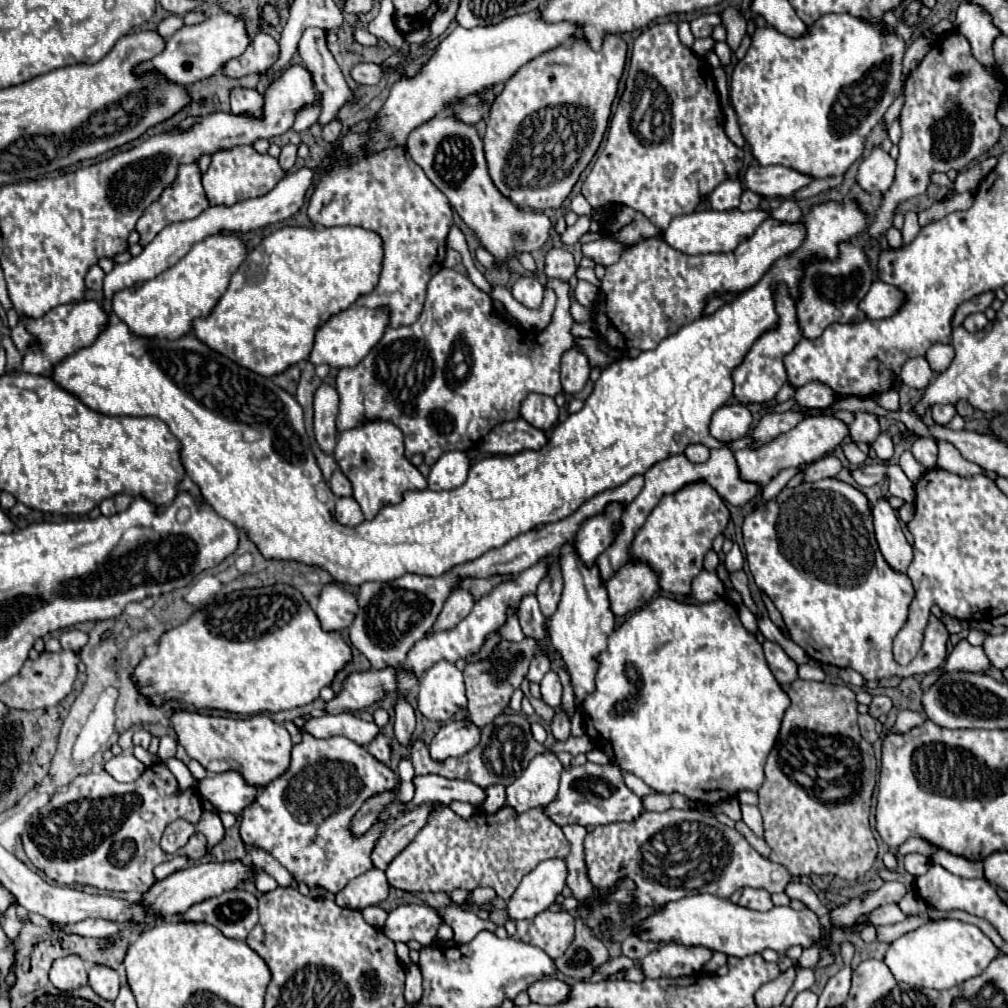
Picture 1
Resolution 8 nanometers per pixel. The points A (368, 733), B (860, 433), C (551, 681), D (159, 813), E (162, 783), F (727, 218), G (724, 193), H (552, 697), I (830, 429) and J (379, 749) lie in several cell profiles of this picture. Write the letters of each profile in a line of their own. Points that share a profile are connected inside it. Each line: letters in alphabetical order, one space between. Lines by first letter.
A
B
C H
D E
F
G
I
J

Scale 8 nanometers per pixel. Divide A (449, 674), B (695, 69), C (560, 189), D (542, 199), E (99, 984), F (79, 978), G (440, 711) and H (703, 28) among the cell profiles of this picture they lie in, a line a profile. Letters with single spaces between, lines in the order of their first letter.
A G
B
C D
E
F
H

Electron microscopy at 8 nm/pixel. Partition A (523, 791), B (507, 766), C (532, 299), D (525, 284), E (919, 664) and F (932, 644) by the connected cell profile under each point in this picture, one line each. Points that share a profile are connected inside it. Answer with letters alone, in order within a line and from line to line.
A
B
C D
E F

